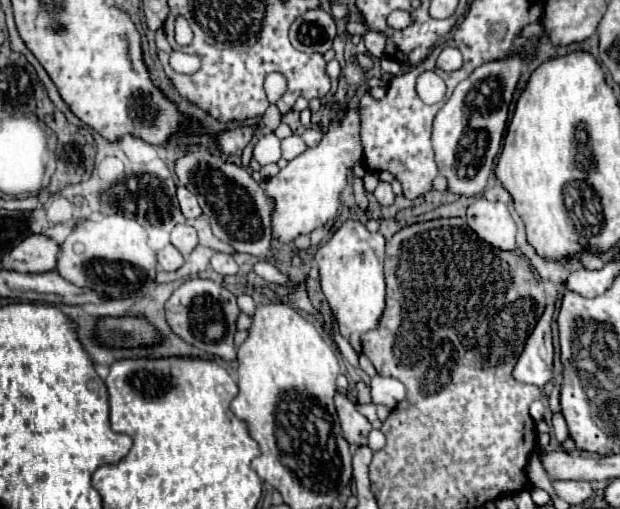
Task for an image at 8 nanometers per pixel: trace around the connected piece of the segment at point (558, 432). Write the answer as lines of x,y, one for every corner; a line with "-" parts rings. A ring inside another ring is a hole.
555,412
555,414
553,414
553,430
555,430
555,438
557,438
559,442
563,442
563,440
569,436
561,412

